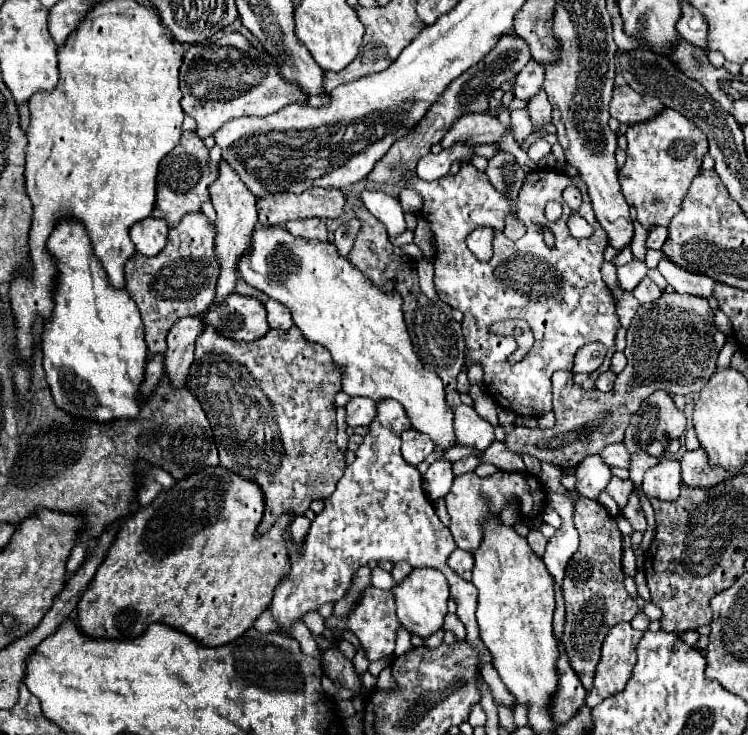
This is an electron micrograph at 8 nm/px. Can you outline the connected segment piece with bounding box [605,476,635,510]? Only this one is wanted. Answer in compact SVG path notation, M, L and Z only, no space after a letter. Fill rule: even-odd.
M613 476L611 482L607 484L605 492L607 492L607 494L617 502L617 506L623 510L623 508L627 506L627 496L631 494L633 488L635 488L635 486L631 484L631 480L621 480L621 478Z

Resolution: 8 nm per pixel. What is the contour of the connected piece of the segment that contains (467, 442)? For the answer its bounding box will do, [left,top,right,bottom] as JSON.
[455,404,495,452]

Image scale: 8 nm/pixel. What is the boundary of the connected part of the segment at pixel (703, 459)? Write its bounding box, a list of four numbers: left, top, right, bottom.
[681,448,727,488]

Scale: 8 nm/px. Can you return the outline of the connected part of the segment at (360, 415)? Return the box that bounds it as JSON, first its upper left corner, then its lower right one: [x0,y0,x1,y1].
[347,396,375,426]

